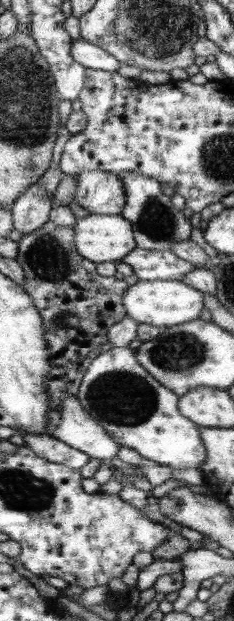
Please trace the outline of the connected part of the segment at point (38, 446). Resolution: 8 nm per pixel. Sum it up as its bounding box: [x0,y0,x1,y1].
[22,433,90,470]

